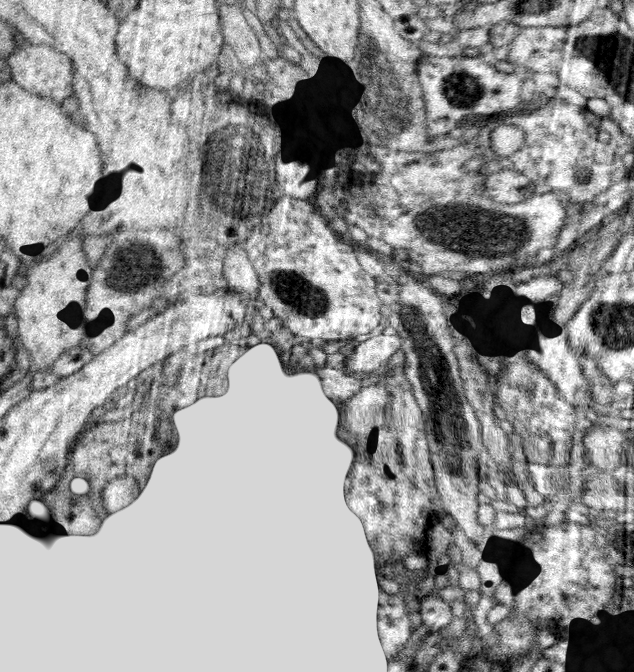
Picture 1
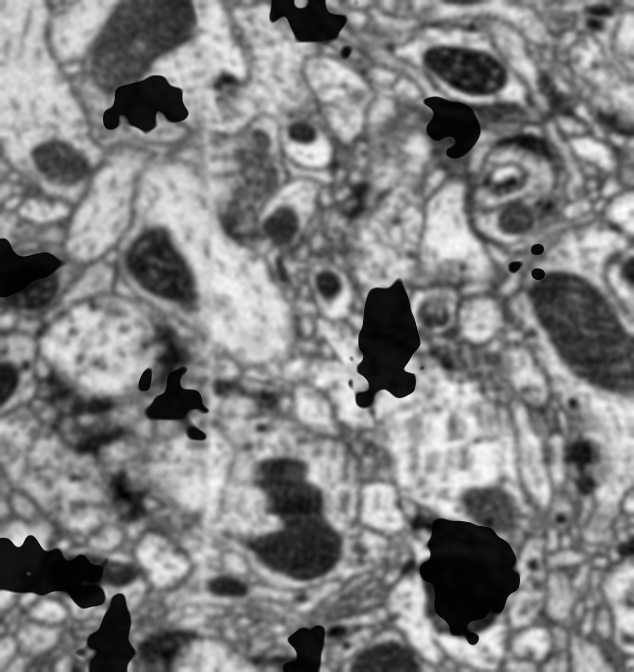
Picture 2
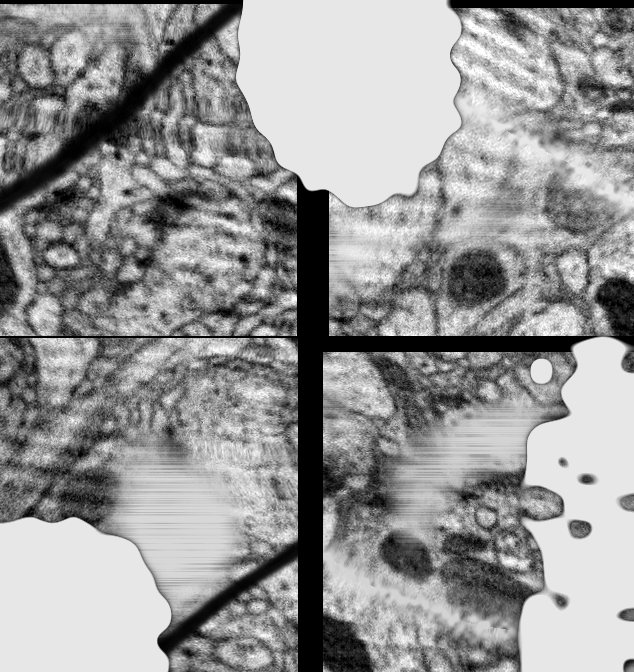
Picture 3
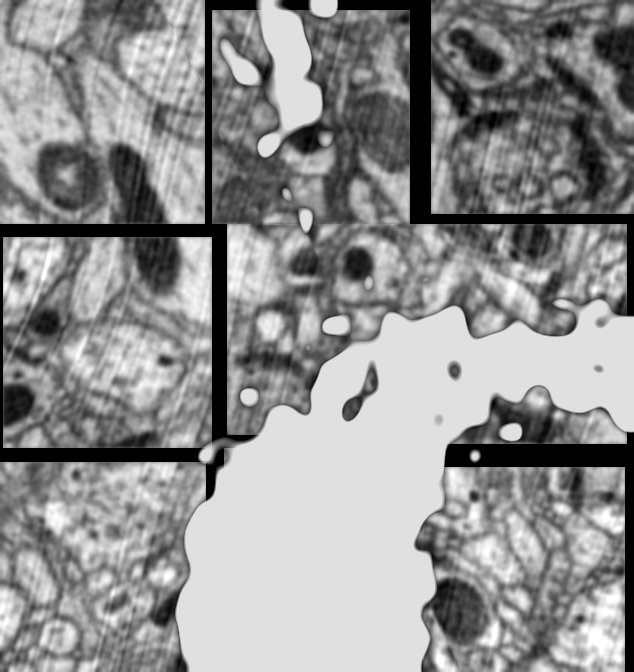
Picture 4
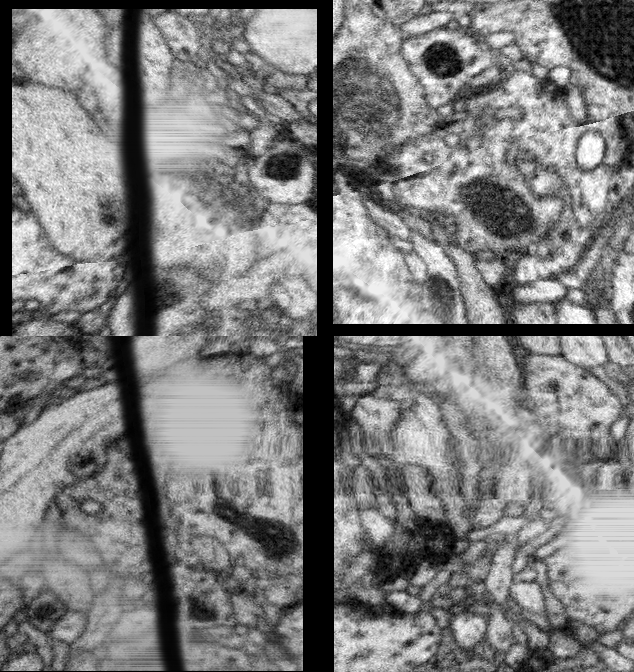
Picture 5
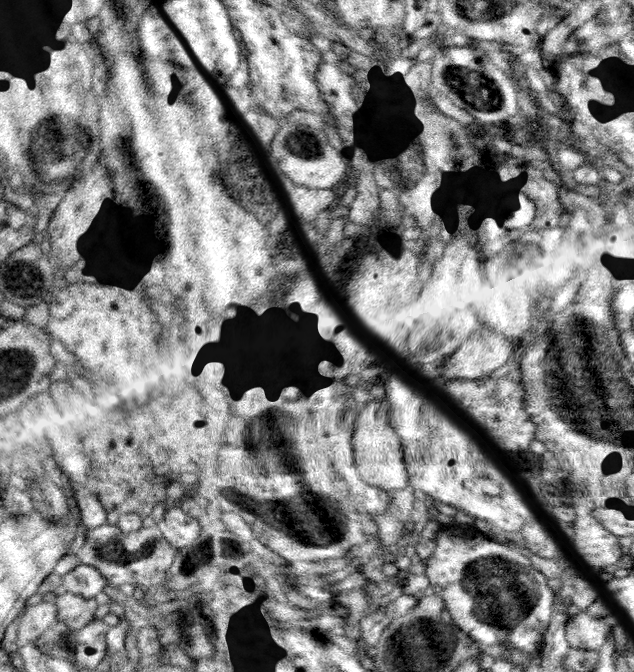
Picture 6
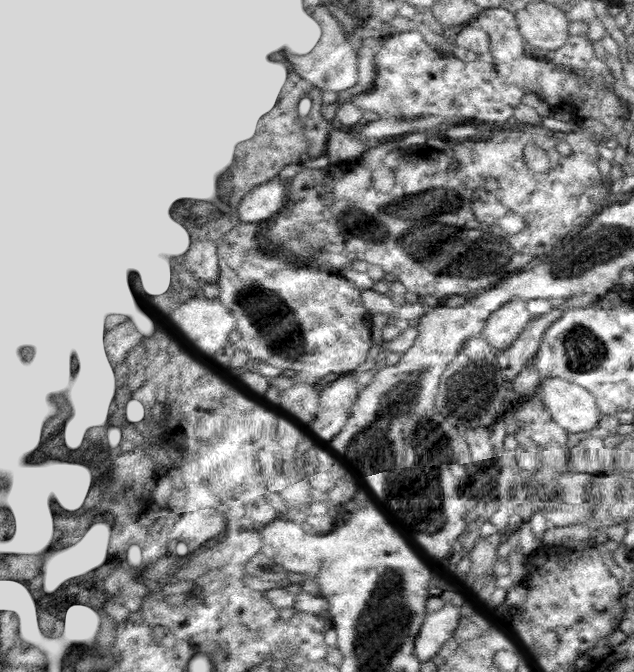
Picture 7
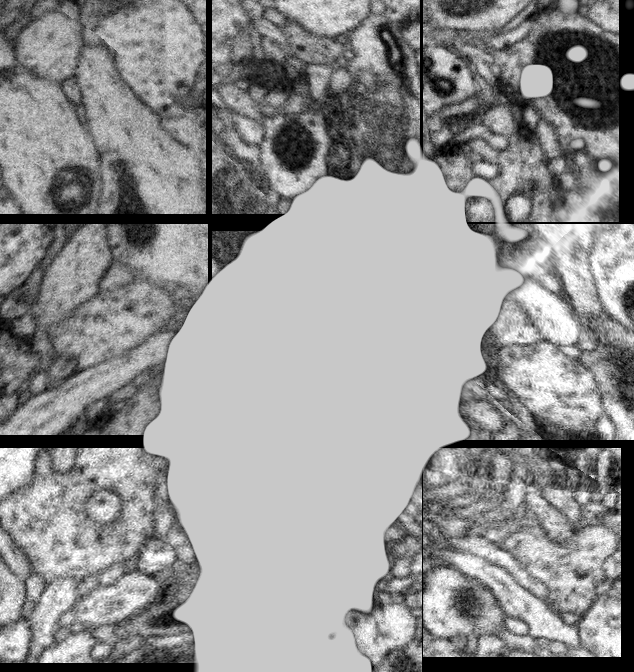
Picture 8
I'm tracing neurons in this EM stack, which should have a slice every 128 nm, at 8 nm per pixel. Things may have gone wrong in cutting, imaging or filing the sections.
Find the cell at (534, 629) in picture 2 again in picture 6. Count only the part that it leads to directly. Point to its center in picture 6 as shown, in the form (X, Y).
(584, 632)

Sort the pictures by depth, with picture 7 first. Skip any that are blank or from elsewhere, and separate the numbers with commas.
7, 3, 1, 5, 8, 4, 6, 2

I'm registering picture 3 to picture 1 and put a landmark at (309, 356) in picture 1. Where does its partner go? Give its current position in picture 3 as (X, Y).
(19, 38)

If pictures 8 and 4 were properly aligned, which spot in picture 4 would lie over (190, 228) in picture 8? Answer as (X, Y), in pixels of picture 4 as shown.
(203, 244)

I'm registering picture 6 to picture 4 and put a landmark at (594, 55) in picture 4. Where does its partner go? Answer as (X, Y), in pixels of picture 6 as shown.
(589, 87)

